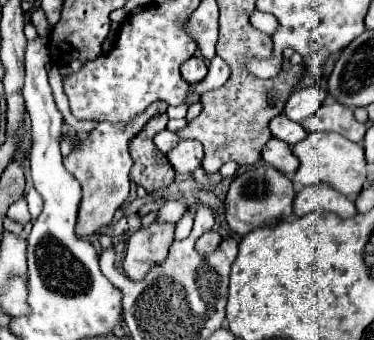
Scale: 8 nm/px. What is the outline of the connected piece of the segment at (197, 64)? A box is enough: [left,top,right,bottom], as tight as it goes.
[180,57,208,83]

